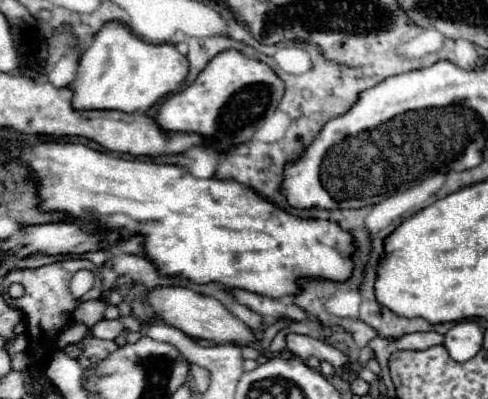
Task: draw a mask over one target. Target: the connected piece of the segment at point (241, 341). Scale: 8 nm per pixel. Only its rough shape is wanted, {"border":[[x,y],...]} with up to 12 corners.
{"border":[[154,288],[168,326],[214,344],[250,346],[254,332],[216,298]]}

